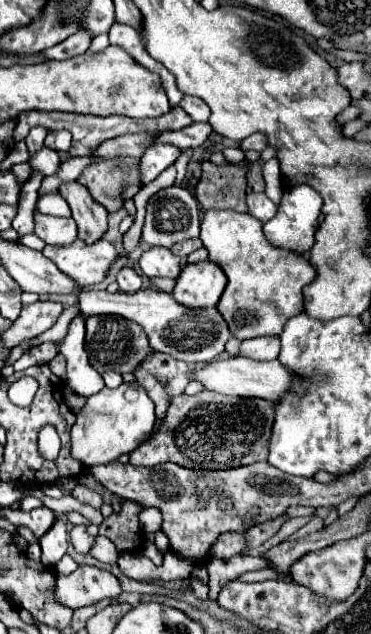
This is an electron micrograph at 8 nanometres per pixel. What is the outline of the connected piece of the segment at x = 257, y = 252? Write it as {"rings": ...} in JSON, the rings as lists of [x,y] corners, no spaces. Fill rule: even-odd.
{"rings":[[[206,211],[200,239],[210,253],[208,257],[216,261],[228,277],[228,285],[218,301],[218,311],[234,337],[280,335],[286,321],[304,311],[302,287],[314,279],[316,271],[302,255],[282,255],[282,251],[274,251],[274,247],[266,243],[258,219],[236,211]]]}

